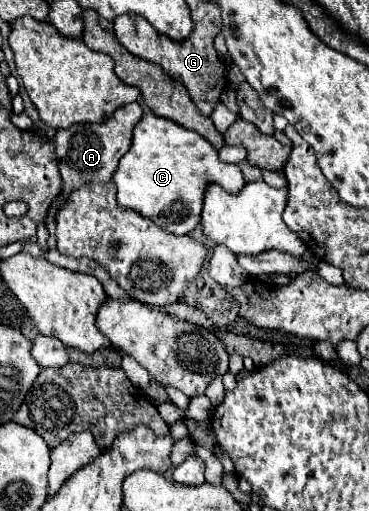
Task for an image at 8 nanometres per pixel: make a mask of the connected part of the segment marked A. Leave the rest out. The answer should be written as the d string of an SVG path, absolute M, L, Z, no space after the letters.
M120 108L110 116L110 120L102 124L74 124L66 130L58 130L54 146L56 146L58 168L64 180L64 194L60 196L58 202L54 202L54 208L46 216L45 226L50 234L55 234L58 210L68 202L74 190L82 188L84 184L106 184L112 180L122 154L128 152L130 148L132 130L140 122L140 118L142 118L142 108Z

